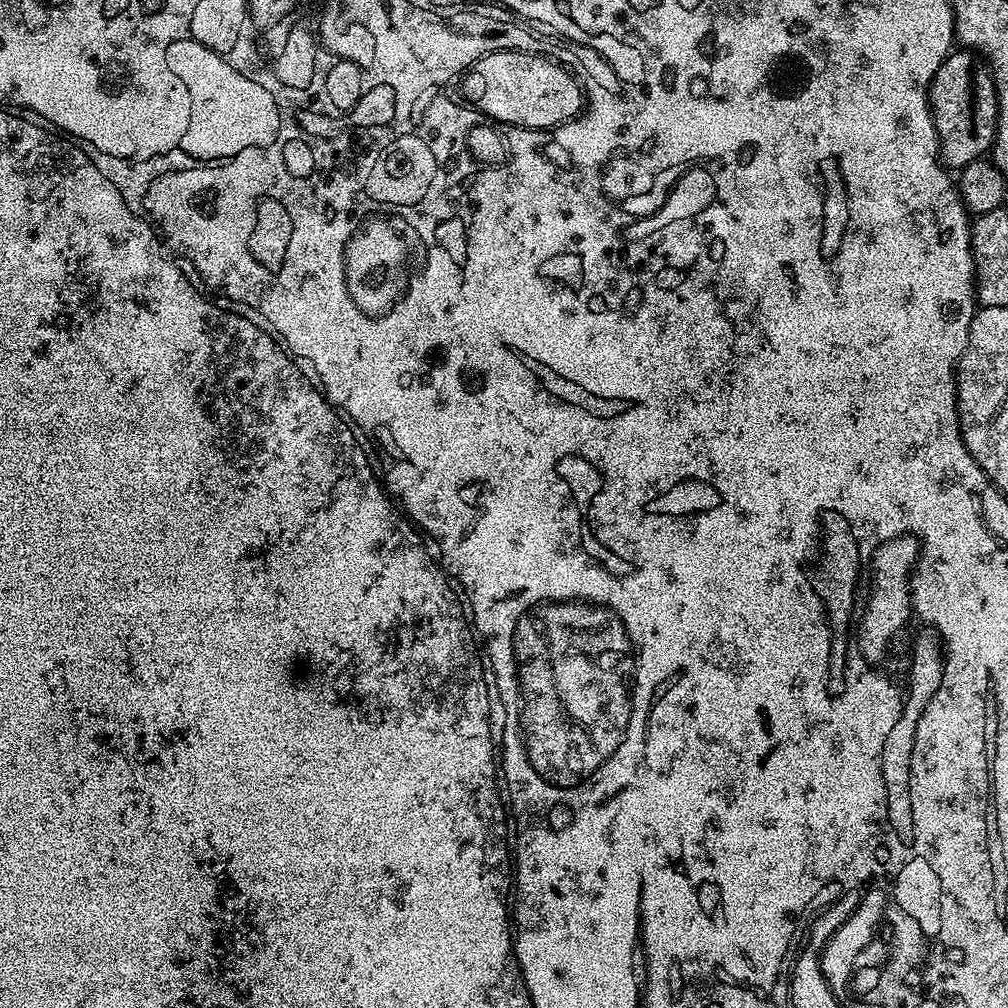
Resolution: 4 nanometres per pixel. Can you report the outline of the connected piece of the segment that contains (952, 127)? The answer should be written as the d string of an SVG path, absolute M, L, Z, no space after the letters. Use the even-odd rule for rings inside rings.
M953 50L948 53L928 87L928 105L932 107L940 143L938 156L949 169L963 170L991 149L998 122L996 83L992 81L987 63L975 52Z

